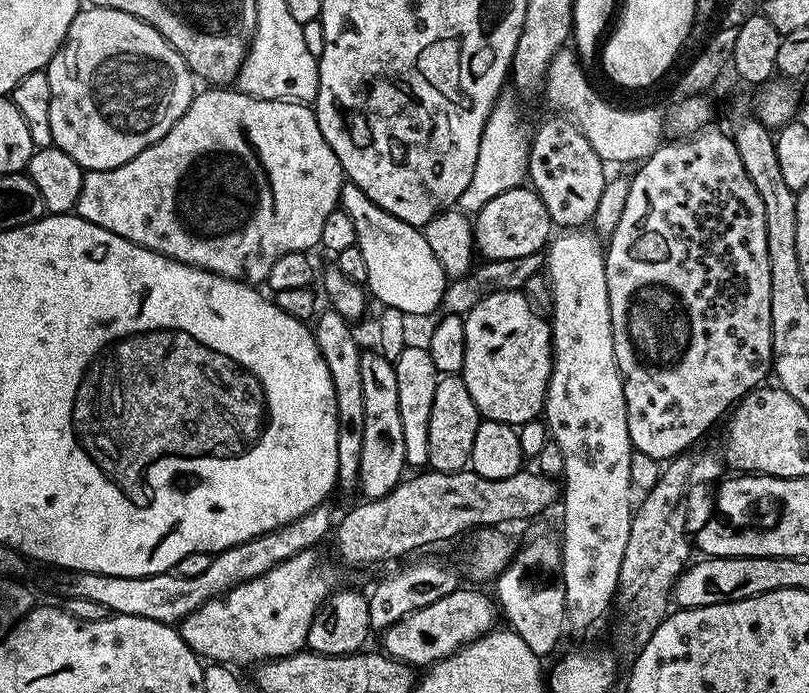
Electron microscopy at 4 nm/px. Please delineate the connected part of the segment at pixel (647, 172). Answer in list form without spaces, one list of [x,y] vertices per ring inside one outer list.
[[[709,126],[693,136],[675,139],[672,143],[661,143],[660,147],[639,165],[636,176],[631,177],[630,194],[626,194],[626,206],[622,219],[607,241],[604,254],[606,290],[610,302],[610,326],[614,338],[614,358],[624,387],[626,398],[626,422],[630,430],[630,442],[635,451],[650,454],[650,458],[667,462],[693,447],[692,444],[703,432],[712,428],[712,423],[723,417],[742,397],[753,388],[763,385],[773,371],[772,323],[770,322],[770,258],[767,257],[766,217],[762,198],[750,180],[742,164],[733,137],[726,131],[719,132]]]

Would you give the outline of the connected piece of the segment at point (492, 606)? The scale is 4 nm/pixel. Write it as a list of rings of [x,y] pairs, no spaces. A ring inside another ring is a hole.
[[[457,586],[453,592],[446,594],[446,598],[438,598],[438,602],[430,602],[430,606],[422,606],[422,610],[414,610],[406,618],[383,629],[382,648],[393,660],[413,666],[431,666],[453,656],[461,648],[483,641],[483,636],[497,627],[496,618],[498,620],[498,605],[489,593],[487,596],[484,592]]]

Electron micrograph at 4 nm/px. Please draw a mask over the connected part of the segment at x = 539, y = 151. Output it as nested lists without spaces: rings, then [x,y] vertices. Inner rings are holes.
[[[552,114],[540,124],[540,129],[530,136],[527,179],[531,187],[546,202],[553,225],[560,230],[580,230],[591,221],[606,183],[605,161],[582,130],[569,117]]]

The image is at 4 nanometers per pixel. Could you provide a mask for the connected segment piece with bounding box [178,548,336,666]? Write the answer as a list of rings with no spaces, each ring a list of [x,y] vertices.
[[[308,548],[305,552],[286,558],[278,566],[266,570],[260,576],[255,576],[236,584],[210,602],[206,602],[194,614],[190,614],[178,625],[180,637],[191,646],[197,656],[208,662],[219,662],[229,666],[236,664],[255,665],[265,660],[277,660],[283,656],[293,656],[308,643],[308,631],[314,614],[320,605],[328,599],[333,591],[332,583],[336,580],[336,572],[328,564],[320,561],[319,551]]]

